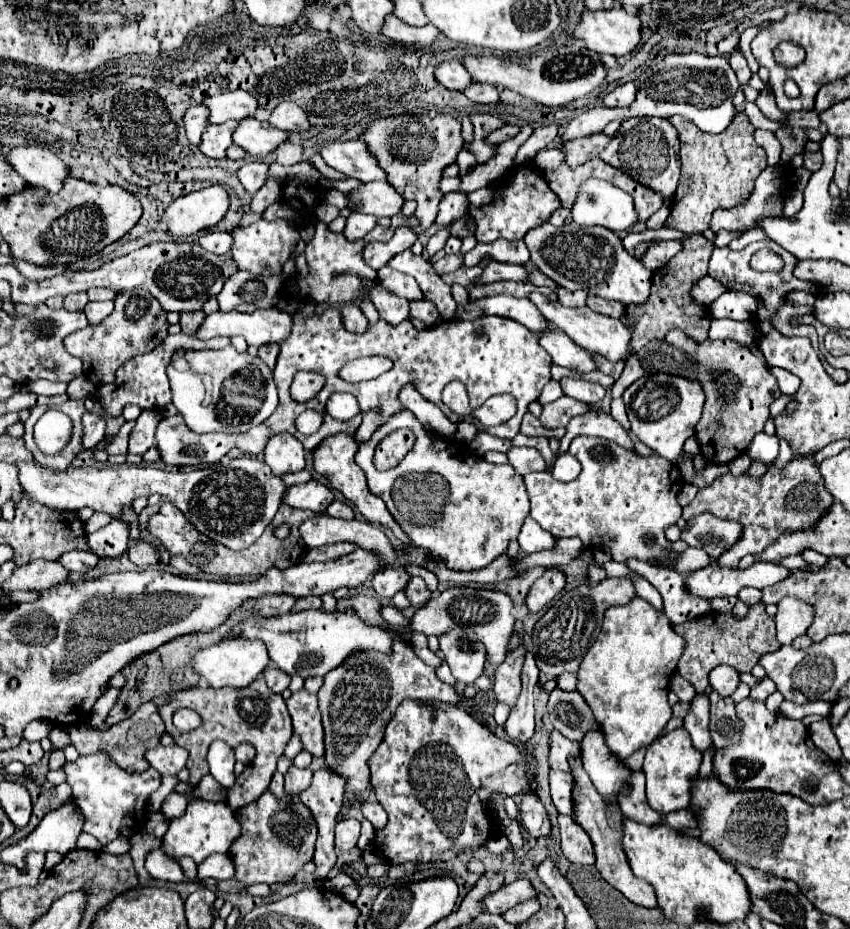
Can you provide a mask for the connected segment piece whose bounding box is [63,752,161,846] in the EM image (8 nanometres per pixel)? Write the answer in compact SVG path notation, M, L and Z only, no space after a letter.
M103 752L79 756L75 762L67 762L63 772L67 776L67 784L73 788L73 802L85 816L83 832L93 834L101 846L113 842L123 828L137 832L143 826L149 796L161 786L161 776L153 768L147 768L143 774L123 772L123 768L113 760L107 760L107 754Z

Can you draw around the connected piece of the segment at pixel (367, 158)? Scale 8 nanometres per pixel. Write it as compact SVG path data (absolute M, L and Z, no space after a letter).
M363 140L325 144L321 150L321 156L329 166L333 166L339 172L343 172L351 178L357 178L361 182L387 180L387 172L383 172L383 168L379 168L375 154L369 152L369 148L367 148L367 144L363 144Z

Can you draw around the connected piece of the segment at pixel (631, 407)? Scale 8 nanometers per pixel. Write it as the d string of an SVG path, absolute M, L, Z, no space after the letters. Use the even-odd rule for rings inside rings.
M671 374L643 376L623 392L623 400L631 422L631 434L637 436L649 448L653 448L659 456L677 464L685 440L695 434L695 426L701 420L705 394L699 384ZM651 382L655 382L657 386L657 390L653 392L649 386Z

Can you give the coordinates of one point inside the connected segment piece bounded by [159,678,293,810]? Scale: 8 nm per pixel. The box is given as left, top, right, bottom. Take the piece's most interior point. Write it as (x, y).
(254, 714)

